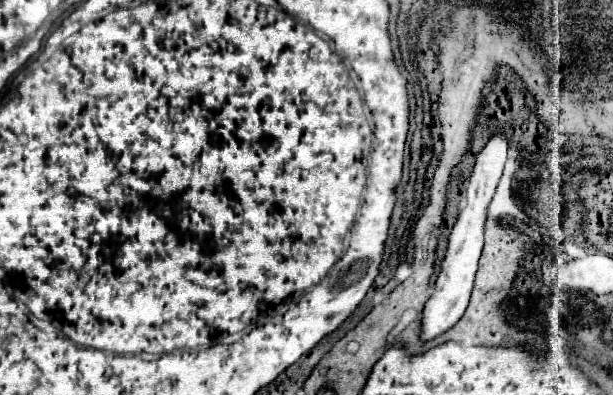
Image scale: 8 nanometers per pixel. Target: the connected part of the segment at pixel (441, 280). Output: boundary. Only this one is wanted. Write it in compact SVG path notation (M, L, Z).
M496 134L496 136L490 138L486 148L476 158L476 166L474 166L472 178L470 178L468 188L466 188L466 206L458 214L458 222L456 222L456 226L450 234L448 250L446 250L446 256L442 260L438 280L436 280L436 284L432 288L432 294L430 294L430 298L426 302L426 308L424 308L422 340L432 340L438 334L452 328L462 318L462 314L468 306L468 298L470 298L470 292L472 292L472 286L474 286L474 276L476 276L476 270L478 270L478 258L480 258L482 244L484 244L486 212L488 212L490 200L492 200L492 196L498 188L502 170L504 170L506 150L508 150L506 138Z

